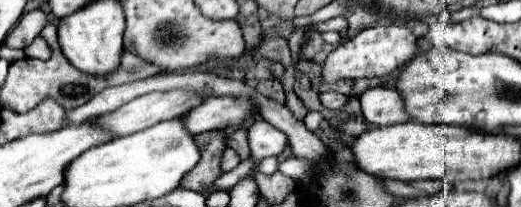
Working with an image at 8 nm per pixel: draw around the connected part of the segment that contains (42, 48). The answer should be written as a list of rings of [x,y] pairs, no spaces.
[[[36,37],[28,47],[24,47],[26,57],[38,57],[38,59],[48,59],[52,55],[50,45],[46,43],[44,37]]]

